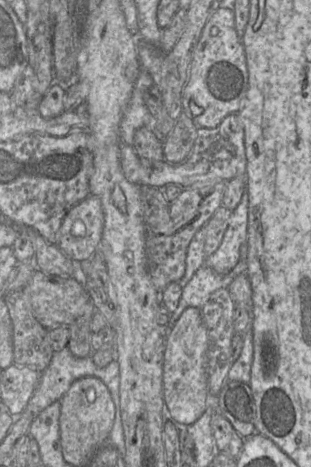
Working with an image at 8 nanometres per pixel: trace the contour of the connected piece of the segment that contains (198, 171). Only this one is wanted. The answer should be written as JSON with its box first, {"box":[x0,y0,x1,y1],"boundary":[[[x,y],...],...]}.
{"box":[120,113,247,189],"boundary":[[[237,113],[227,115],[215,128],[199,127],[196,140],[188,158],[182,163],[173,164],[166,160],[148,161],[140,159],[133,145],[122,144],[120,164],[125,178],[140,186],[153,186],[163,189],[168,184],[183,188],[228,181],[237,176],[245,176],[247,159],[245,154],[243,123]]]}

